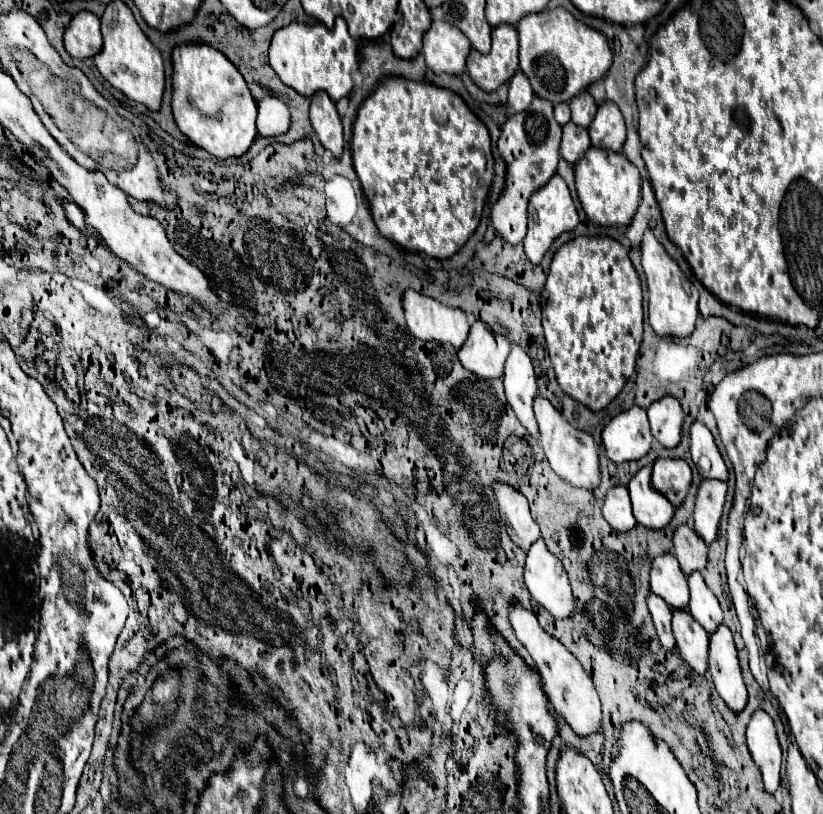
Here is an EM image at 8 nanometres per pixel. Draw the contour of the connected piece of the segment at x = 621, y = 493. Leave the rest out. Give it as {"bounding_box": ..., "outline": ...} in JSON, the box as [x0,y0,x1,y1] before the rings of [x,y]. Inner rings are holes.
{"bounding_box":[603,485,637,533],"outline":[[[617,485],[615,489],[611,489],[609,495],[605,495],[603,517],[617,533],[627,533],[635,527],[637,521],[631,511],[631,499],[627,487]]]}

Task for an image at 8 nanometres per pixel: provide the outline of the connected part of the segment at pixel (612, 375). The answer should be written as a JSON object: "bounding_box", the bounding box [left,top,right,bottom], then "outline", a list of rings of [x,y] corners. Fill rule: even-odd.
{"bounding_box":[541,237,643,409],"outline":[[[577,237],[561,245],[541,291],[541,307],[557,383],[587,409],[605,409],[633,375],[643,339],[643,289],[623,245],[611,237]]]}

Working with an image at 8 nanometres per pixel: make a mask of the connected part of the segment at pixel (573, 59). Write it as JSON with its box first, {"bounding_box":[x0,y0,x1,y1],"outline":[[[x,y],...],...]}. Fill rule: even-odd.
{"bounding_box":[517,7,613,105],"outline":[[[563,7],[527,15],[517,23],[517,31],[521,71],[527,75],[535,95],[551,101],[553,105],[569,103],[591,83],[603,79],[613,63],[607,37],[601,31],[579,23]]]}

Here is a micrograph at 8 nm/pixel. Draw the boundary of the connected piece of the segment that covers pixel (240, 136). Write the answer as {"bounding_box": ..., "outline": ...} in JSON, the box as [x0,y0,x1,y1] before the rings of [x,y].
{"bounding_box":[173,43,257,159],"outline":[[[189,43],[173,51],[173,117],[183,135],[219,159],[241,157],[257,137],[257,107],[245,79],[211,47]]]}

